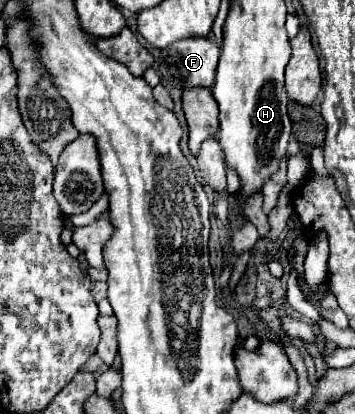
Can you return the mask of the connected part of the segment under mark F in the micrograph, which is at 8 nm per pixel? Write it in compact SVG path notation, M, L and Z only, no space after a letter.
M201 37L177 41L159 55L159 75L167 87L211 87L221 49Z

